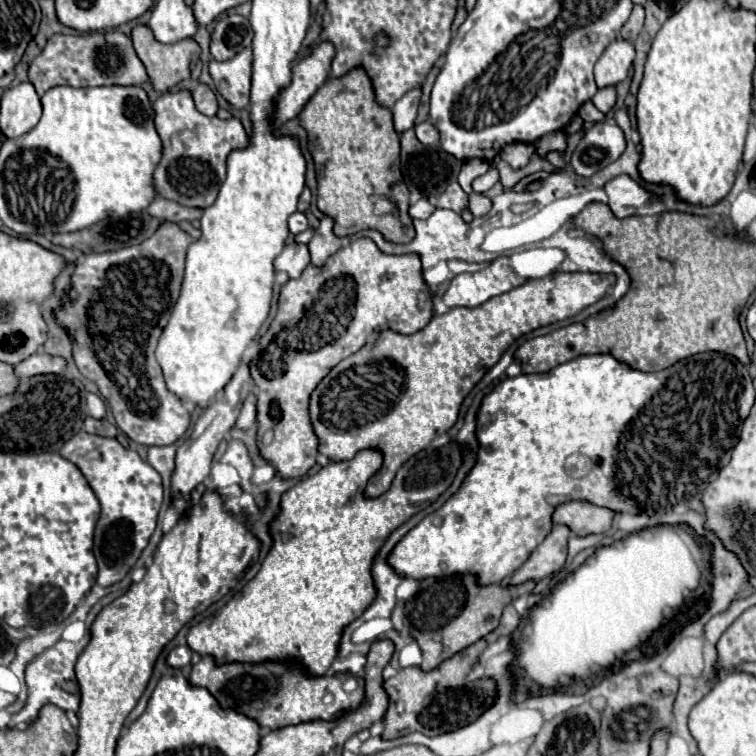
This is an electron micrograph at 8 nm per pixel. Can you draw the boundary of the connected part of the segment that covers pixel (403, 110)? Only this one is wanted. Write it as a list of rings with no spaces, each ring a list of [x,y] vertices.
[[[416,87],[416,89],[408,91],[408,93],[392,107],[392,115],[394,115],[394,131],[396,131],[396,133],[404,133],[404,131],[412,129],[414,119],[416,119],[418,101],[420,101],[420,89]]]

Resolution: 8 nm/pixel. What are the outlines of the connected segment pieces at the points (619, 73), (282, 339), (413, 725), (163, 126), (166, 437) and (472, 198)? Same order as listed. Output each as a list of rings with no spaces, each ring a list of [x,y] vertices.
[[[626,39],[612,41],[594,65],[594,77],[598,87],[616,85],[624,81],[630,73],[632,61],[634,61],[634,45],[628,43]]]
[[[360,237],[338,249],[322,267],[308,265],[298,279],[290,279],[282,285],[278,313],[270,329],[260,337],[260,359],[252,367],[252,379],[256,387],[260,387],[256,395],[258,451],[272,467],[276,467],[276,473],[282,479],[304,477],[316,463],[314,449],[318,449],[318,441],[308,417],[308,399],[316,385],[328,375],[328,371],[342,359],[354,355],[372,333],[392,329],[400,335],[412,335],[420,331],[430,321],[430,317],[432,293],[422,281],[422,265],[418,255],[384,255],[366,237]]]
[[[484,639],[466,647],[462,653],[446,659],[432,671],[422,671],[420,667],[406,667],[384,681],[384,691],[388,695],[388,711],[384,715],[382,739],[396,739],[408,731],[420,731],[424,735],[440,735],[446,731],[456,731],[484,713],[494,701],[494,683],[478,679],[466,687],[466,675],[478,661],[480,653],[488,647]]]
[[[180,89],[180,91],[168,91],[164,95],[160,95],[154,101],[154,125],[156,131],[162,139],[162,159],[154,171],[154,189],[158,195],[162,195],[164,199],[172,199],[184,207],[198,207],[198,209],[206,209],[208,205],[212,205],[216,201],[216,195],[220,191],[220,185],[226,179],[226,157],[240,149],[240,147],[248,147],[248,135],[242,127],[242,123],[236,117],[230,117],[226,121],[218,119],[218,117],[206,117],[202,115],[192,101],[192,93],[188,89]]]
[[[162,223],[152,237],[148,237],[144,243],[124,247],[120,251],[110,253],[90,253],[82,261],[76,263],[74,273],[70,275],[72,287],[78,291],[76,299],[70,299],[66,295],[54,309],[56,323],[72,335],[72,357],[78,367],[78,371],[94,381],[102,393],[102,397],[108,401],[116,425],[136,443],[142,445],[172,445],[176,443],[190,425],[190,413],[184,407],[176,395],[172,395],[164,383],[160,365],[156,363],[154,351],[156,343],[168,323],[168,317],[172,313],[172,307],[178,299],[182,275],[184,275],[184,259],[186,249],[190,245],[190,235],[182,231],[176,223]]]
[[[464,181],[464,187],[466,187],[466,193],[469,196],[469,209],[474,217],[482,217],[487,215],[492,207],[492,201],[484,194],[478,194]]]

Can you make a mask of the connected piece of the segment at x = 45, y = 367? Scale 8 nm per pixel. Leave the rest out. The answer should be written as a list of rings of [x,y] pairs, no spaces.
[[[34,353],[24,363],[14,365],[18,379],[30,379],[34,375],[46,375],[46,373],[62,373],[66,361],[62,357],[50,357],[46,353]]]

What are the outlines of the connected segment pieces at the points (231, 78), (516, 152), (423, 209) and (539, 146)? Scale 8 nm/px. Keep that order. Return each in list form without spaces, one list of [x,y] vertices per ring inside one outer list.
[[[246,47],[228,61],[210,61],[210,75],[216,91],[234,107],[246,109],[250,103],[250,77],[252,77],[252,47]]]
[[[514,143],[514,145],[508,145],[500,151],[500,157],[510,165],[510,167],[524,167],[530,157],[534,153],[534,145],[532,143]]]
[[[420,199],[416,205],[410,207],[410,213],[414,213],[414,219],[426,219],[434,211],[434,205],[430,205],[426,199]]]
[[[554,131],[554,133],[548,133],[544,135],[542,139],[536,141],[536,153],[538,155],[544,155],[546,151],[554,149],[554,151],[564,151],[566,147],[566,133],[564,131]]]

